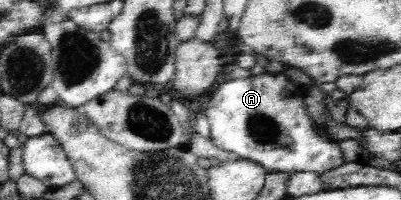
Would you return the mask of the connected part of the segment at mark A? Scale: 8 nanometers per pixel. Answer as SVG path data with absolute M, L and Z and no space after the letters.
M283 72L249 75L218 85L207 103L210 140L215 147L234 153L237 159L261 164L268 172L312 171L318 176L345 163L337 141L328 141L311 120L298 84Z

